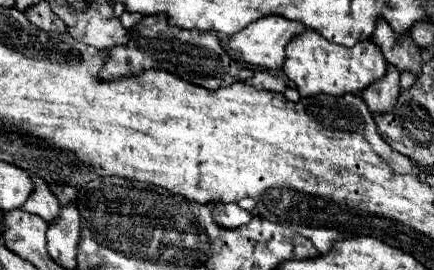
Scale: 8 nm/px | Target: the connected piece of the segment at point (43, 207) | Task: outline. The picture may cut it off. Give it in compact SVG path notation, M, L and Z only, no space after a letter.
M33 176L33 182L35 190L23 208L29 210L31 214L41 216L47 224L51 224L55 218L59 218L59 202L57 198L53 198L53 192L45 182L41 182L37 176Z

